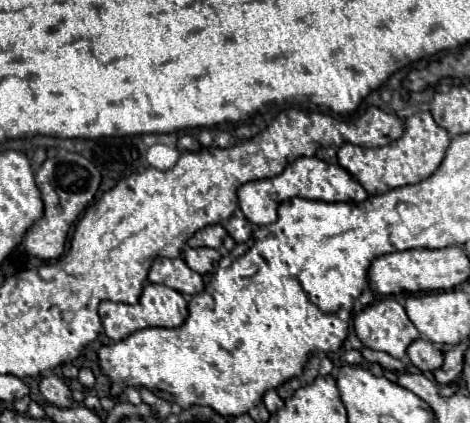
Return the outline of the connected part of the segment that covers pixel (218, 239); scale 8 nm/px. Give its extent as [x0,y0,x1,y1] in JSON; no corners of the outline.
[188,225,226,249]

